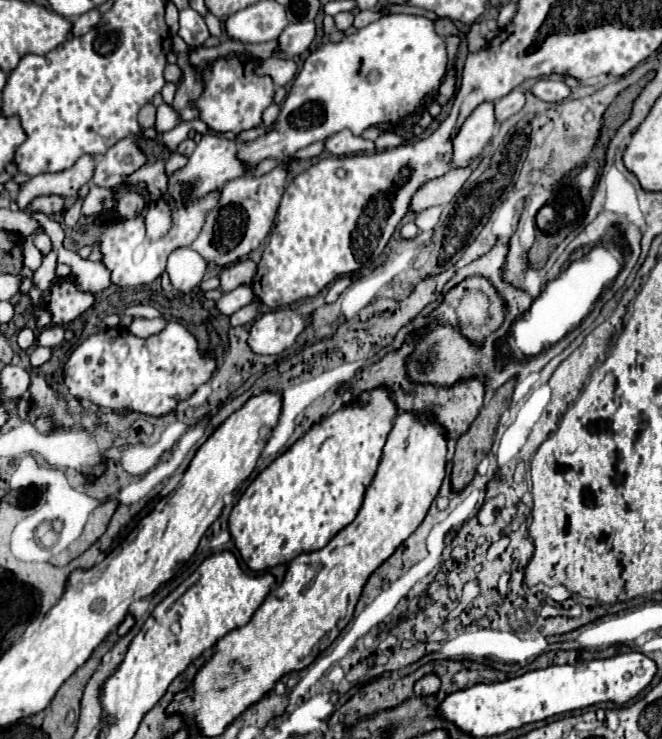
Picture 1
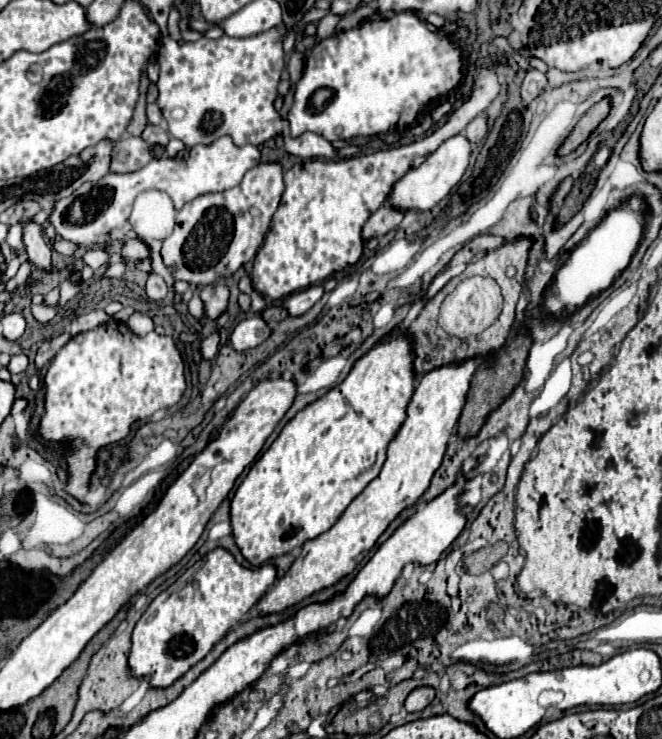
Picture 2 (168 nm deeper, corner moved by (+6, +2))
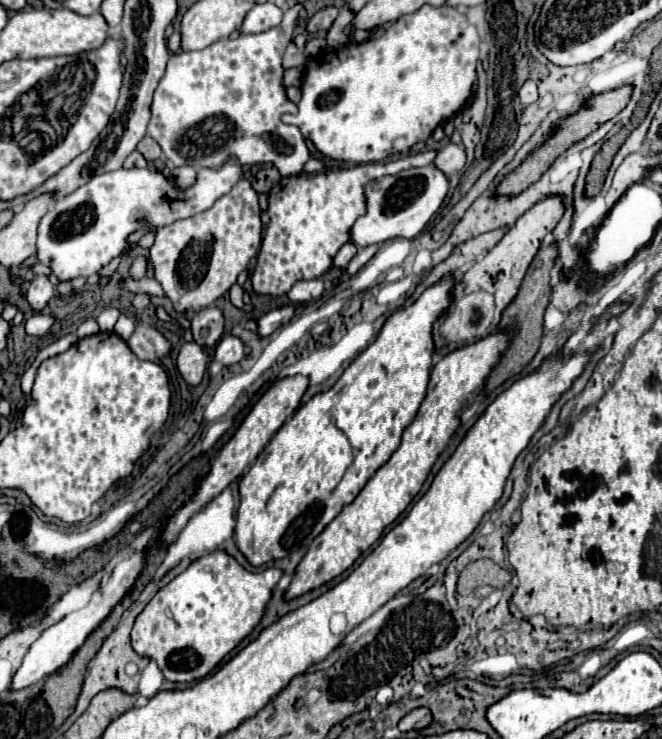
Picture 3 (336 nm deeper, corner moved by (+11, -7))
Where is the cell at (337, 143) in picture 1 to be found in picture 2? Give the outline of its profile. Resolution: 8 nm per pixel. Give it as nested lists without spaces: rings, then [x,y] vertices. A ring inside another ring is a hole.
[[[284,27],[258,33],[252,37],[236,39],[222,35],[220,39],[208,39],[202,37],[194,43],[184,43],[178,45],[174,39],[168,35],[162,37],[162,45],[158,49],[158,65],[160,65],[160,79],[158,79],[158,107],[162,109],[166,129],[170,131],[172,137],[184,141],[186,147],[194,147],[198,143],[210,143],[218,137],[230,135],[236,145],[260,145],[266,139],[282,133],[286,141],[286,151],[302,157],[302,159],[336,159],[338,149],[322,135],[318,133],[304,133],[302,137],[292,139],[288,135],[288,123],[280,119],[280,115],[274,109],[274,99],[276,99],[276,87],[280,81],[280,73],[284,67],[284,51],[282,51],[282,37],[284,37]]]

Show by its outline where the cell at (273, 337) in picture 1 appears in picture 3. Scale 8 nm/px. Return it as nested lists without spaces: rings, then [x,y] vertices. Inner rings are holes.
[[[223,336],[215,348],[215,356],[213,360],[219,362],[221,366],[231,366],[231,364],[237,364],[245,358],[245,350],[243,350],[243,344],[239,338],[235,336]]]

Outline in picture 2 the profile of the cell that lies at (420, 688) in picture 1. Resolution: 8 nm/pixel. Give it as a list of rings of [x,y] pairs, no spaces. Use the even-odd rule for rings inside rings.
[[[416,687],[414,691],[410,691],[410,695],[406,697],[406,711],[422,711],[426,705],[430,705],[430,701],[434,699],[434,689],[432,687]]]

